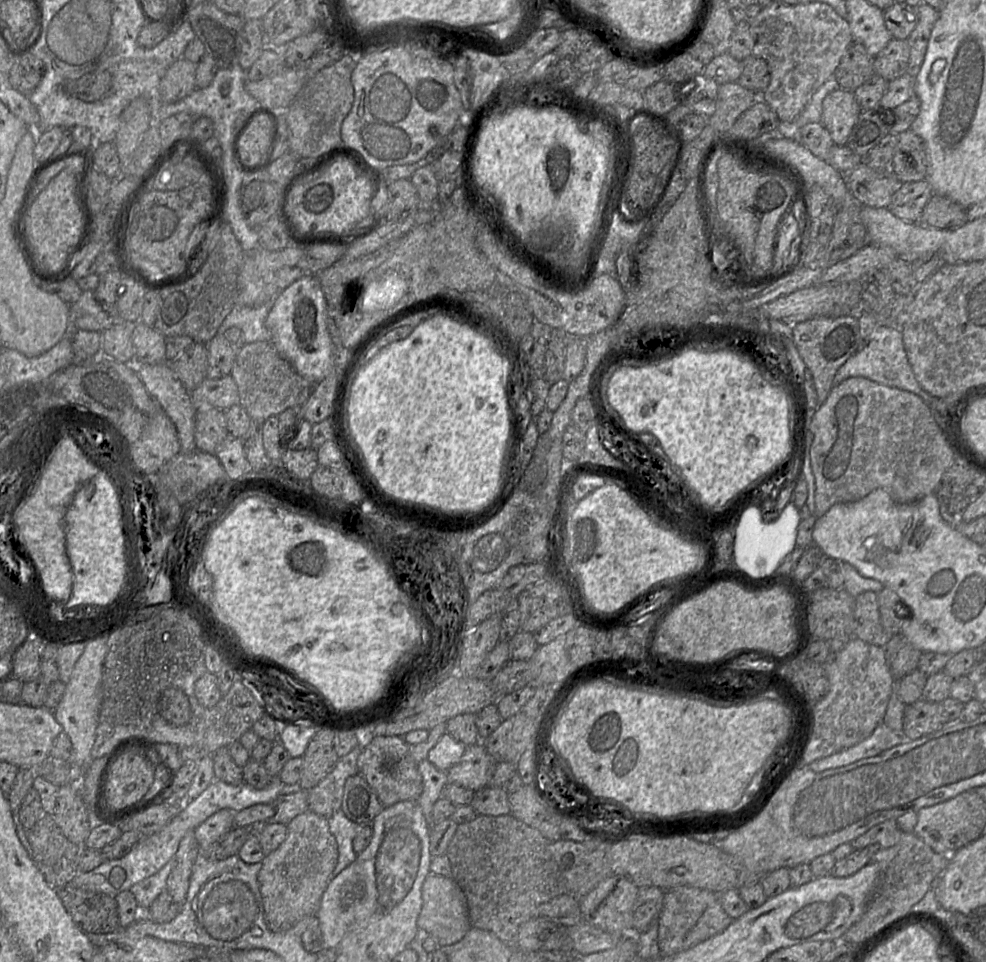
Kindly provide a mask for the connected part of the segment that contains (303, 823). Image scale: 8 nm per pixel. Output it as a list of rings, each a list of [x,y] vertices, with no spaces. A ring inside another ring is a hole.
[[[307,809],[295,816],[287,824],[284,841],[261,861],[258,883],[263,903],[264,918],[268,928],[273,932],[284,932],[296,925],[304,917],[316,916],[321,898],[328,886],[328,879],[338,860],[338,847],[329,830],[328,819]]]

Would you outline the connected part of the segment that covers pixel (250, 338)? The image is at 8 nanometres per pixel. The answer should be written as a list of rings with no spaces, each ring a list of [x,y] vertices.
[[[272,303],[259,307],[234,306],[217,333],[225,333],[227,329],[237,327],[244,334],[244,344],[271,341],[271,334],[266,327],[266,318],[271,308]]]

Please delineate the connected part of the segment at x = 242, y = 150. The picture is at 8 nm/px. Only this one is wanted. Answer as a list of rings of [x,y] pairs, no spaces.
[[[256,116],[242,134],[238,150],[242,162],[246,165],[259,163],[268,147],[271,132],[271,121],[268,116]]]

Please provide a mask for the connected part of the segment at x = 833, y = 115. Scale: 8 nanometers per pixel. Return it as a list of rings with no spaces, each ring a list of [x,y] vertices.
[[[838,88],[822,102],[821,123],[831,135],[835,145],[845,146],[861,112],[851,91]]]

